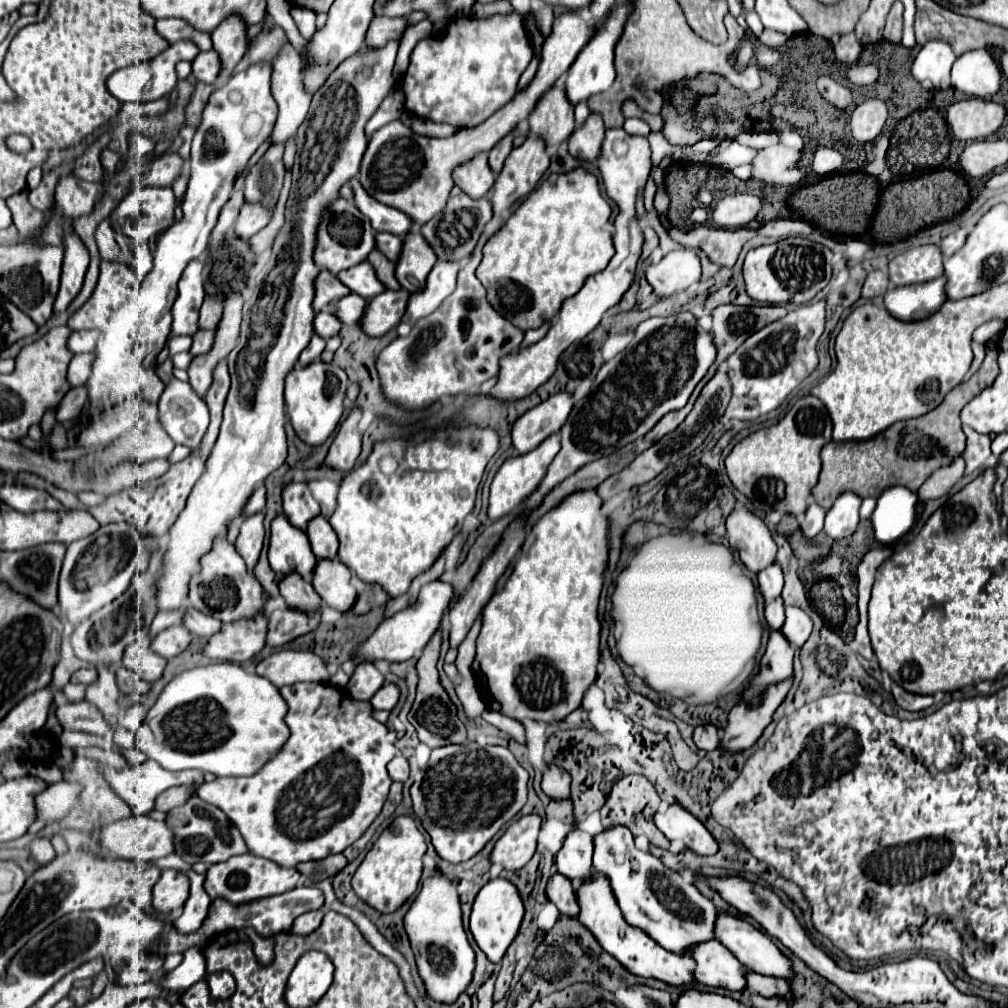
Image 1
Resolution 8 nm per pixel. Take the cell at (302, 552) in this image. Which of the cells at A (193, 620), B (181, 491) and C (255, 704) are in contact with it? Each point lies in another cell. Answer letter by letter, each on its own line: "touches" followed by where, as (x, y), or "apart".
A: apart
B: apart
C: apart

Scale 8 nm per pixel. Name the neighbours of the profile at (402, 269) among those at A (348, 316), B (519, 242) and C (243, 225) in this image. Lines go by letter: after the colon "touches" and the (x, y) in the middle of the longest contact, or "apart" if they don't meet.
A: apart
B: apart
C: apart

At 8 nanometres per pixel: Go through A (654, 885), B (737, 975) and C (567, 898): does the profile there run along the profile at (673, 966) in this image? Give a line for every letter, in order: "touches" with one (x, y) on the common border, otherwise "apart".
A: touches (630, 923)
B: touches (694, 965)
C: touches (577, 902)

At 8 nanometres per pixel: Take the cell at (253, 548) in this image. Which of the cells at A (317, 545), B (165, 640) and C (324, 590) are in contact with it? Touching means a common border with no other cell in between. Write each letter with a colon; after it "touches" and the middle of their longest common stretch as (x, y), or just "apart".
A: apart
B: apart
C: apart

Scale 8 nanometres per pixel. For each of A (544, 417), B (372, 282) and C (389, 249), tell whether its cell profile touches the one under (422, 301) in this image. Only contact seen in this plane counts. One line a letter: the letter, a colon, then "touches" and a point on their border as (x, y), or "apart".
A: apart
B: apart
C: apart

